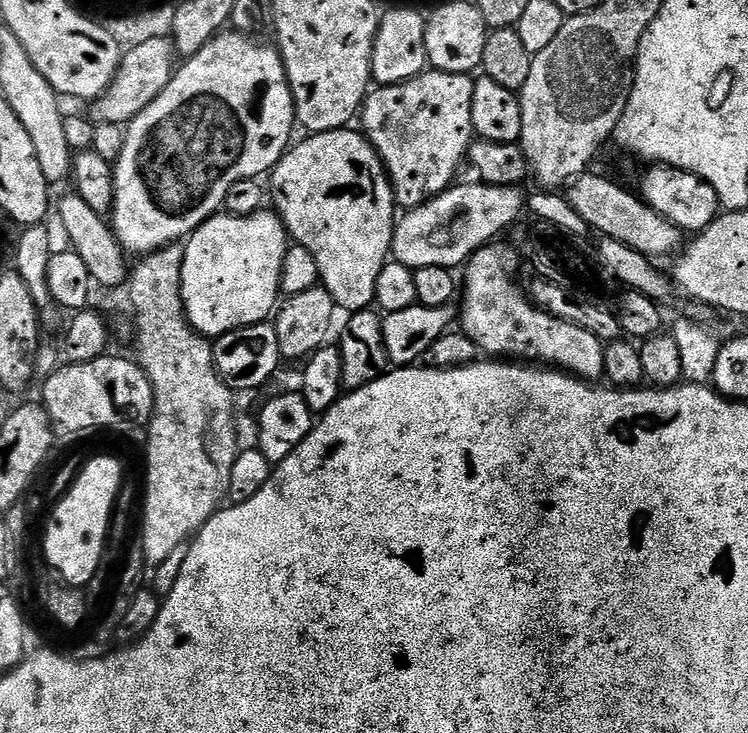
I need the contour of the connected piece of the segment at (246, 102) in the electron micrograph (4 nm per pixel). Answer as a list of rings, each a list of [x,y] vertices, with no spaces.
[[[221,31],[209,44],[202,46],[202,50],[198,50],[198,54],[187,57],[183,61],[184,65],[181,68],[179,65],[173,71],[172,80],[166,86],[166,90],[162,90],[162,94],[158,94],[158,98],[154,98],[154,102],[150,102],[150,106],[146,106],[146,110],[142,110],[127,124],[122,142],[122,154],[116,159],[114,165],[116,189],[114,190],[110,223],[112,229],[116,231],[120,245],[129,253],[156,252],[160,248],[166,247],[167,244],[174,244],[191,236],[211,216],[217,215],[223,209],[226,193],[230,190],[230,186],[234,186],[234,182],[242,182],[242,178],[254,180],[263,177],[263,172],[264,175],[271,173],[272,169],[276,167],[276,163],[288,151],[290,128],[294,126],[297,119],[296,107],[292,105],[292,91],[288,85],[288,76],[284,72],[284,64],[280,61],[279,51],[275,47],[267,48],[266,45],[259,44],[260,42],[259,39],[245,36],[243,32]]]

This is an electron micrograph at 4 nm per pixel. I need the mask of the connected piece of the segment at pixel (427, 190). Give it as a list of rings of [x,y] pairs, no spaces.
[[[425,70],[421,76],[410,78],[401,84],[385,84],[376,86],[369,91],[364,98],[364,106],[358,113],[359,123],[364,123],[362,127],[363,135],[367,136],[372,143],[373,148],[380,156],[380,161],[384,163],[384,168],[388,171],[388,181],[392,183],[392,192],[396,195],[396,203],[401,209],[416,208],[420,204],[432,200],[436,196],[440,196],[449,188],[453,187],[454,181],[457,179],[456,171],[460,168],[460,163],[464,164],[469,145],[473,143],[474,133],[472,131],[472,107],[474,106],[474,86],[476,80],[468,74],[454,74],[453,72],[437,72],[435,70]]]

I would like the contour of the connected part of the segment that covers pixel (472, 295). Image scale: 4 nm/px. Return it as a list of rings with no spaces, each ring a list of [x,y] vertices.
[[[493,242],[486,248],[479,250],[468,257],[467,264],[463,265],[462,300],[464,296],[464,312],[459,313],[458,324],[464,333],[471,338],[481,353],[492,358],[523,358],[528,362],[535,362],[540,366],[551,366],[563,370],[581,380],[596,382],[604,374],[604,346],[590,330],[582,330],[582,326],[574,326],[565,320],[556,320],[549,312],[541,312],[526,295],[525,289],[520,288],[516,281],[516,263],[518,257],[507,243]]]

